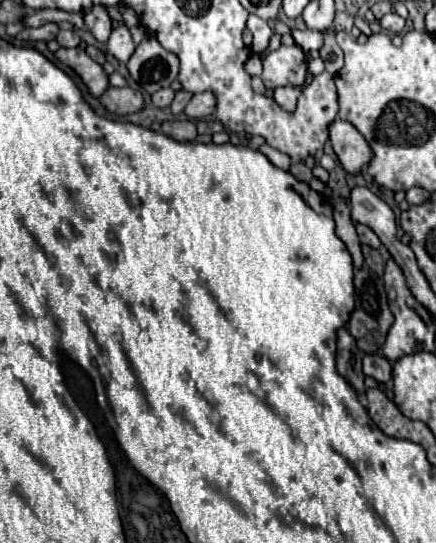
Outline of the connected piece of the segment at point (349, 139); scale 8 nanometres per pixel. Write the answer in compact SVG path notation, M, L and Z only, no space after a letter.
M334 120L330 124L330 142L344 170L354 176L360 174L362 168L368 166L370 158L374 156L366 138L362 138L362 134L350 122L344 120Z

